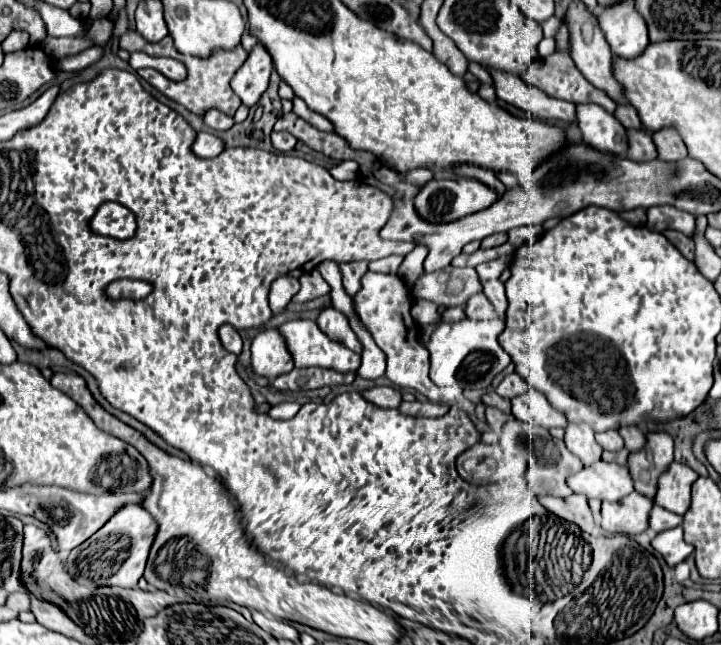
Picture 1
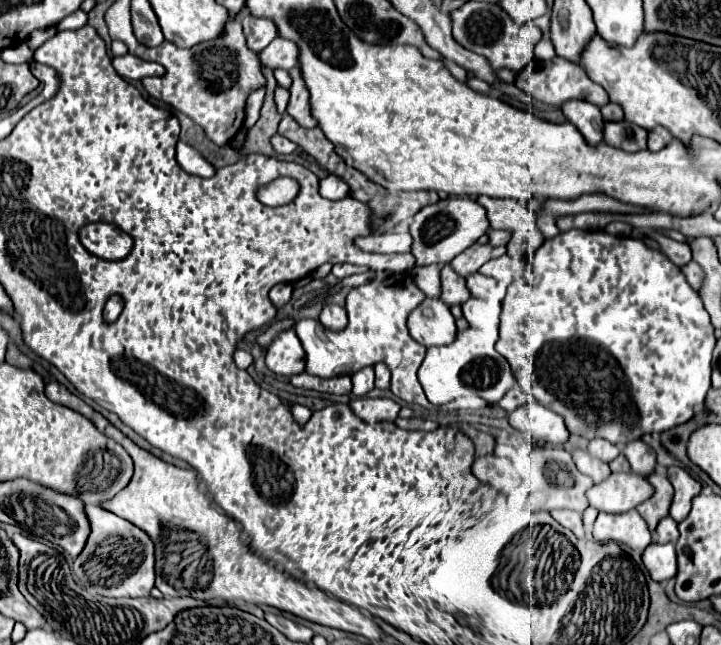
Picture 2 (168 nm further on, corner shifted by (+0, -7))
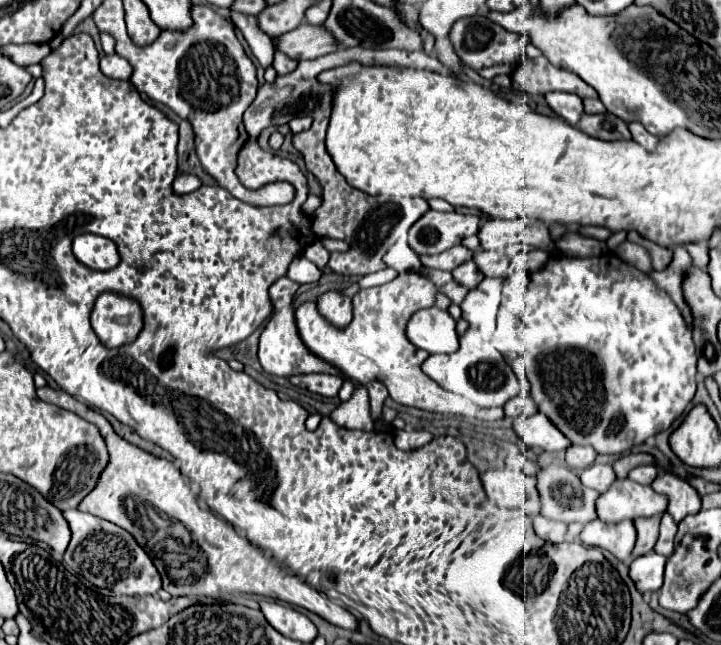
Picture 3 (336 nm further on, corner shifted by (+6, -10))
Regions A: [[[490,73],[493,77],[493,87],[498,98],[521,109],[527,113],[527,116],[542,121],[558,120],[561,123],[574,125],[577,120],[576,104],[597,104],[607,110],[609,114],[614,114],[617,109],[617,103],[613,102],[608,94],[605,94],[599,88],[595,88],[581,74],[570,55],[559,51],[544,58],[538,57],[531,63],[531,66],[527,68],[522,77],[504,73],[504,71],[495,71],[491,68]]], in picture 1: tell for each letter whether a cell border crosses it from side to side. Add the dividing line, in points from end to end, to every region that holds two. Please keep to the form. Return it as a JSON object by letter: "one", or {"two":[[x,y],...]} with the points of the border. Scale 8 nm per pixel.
{"A":{"two":[[522,77],[526,83],[534,85],[550,97],[565,99],[575,104]]}}

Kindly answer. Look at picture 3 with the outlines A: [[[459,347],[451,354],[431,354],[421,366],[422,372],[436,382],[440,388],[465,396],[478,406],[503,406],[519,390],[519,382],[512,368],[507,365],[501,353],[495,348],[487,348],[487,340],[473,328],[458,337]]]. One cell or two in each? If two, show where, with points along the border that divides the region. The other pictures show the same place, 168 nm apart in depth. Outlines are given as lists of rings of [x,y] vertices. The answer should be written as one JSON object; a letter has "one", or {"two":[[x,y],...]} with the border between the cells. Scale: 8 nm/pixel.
{"A":"one"}

